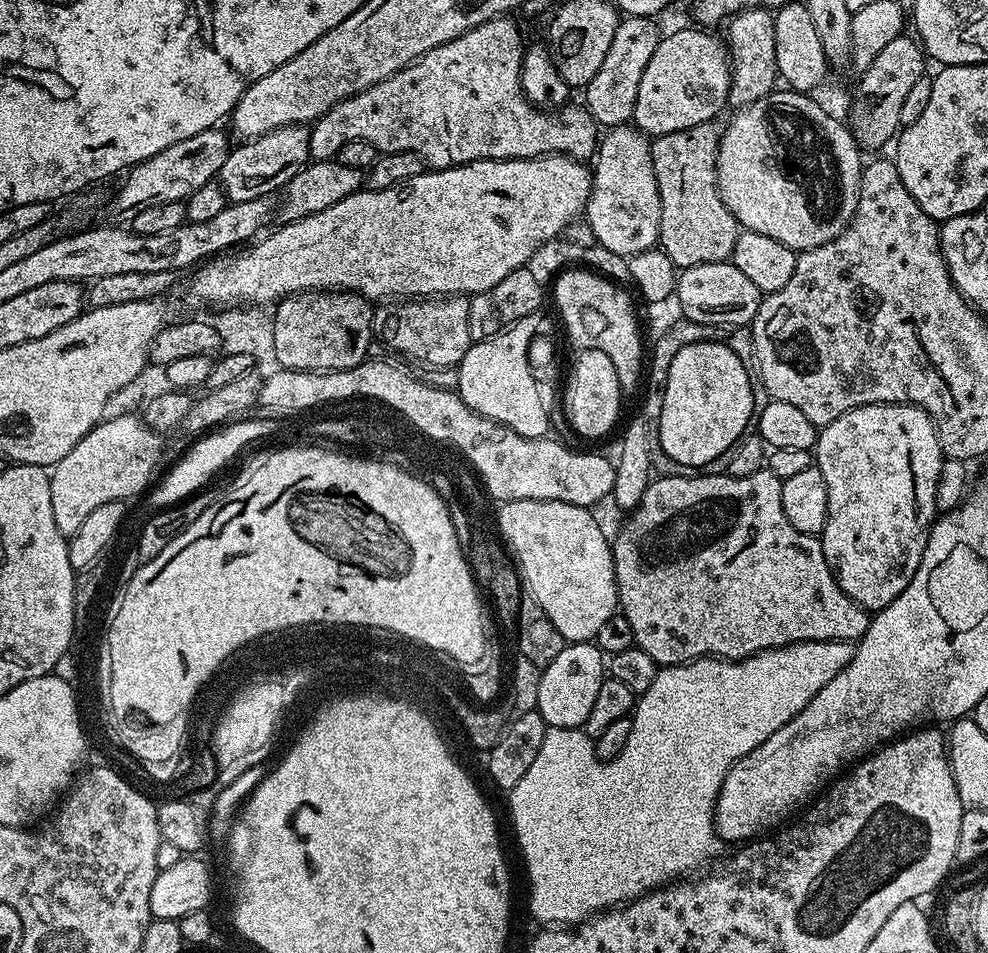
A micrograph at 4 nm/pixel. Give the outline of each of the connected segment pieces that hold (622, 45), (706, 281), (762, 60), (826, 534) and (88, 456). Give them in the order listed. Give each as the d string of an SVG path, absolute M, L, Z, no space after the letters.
M630 16L621 19L618 30L614 30L614 42L610 42L610 50L606 50L602 67L582 92L583 107L596 119L597 125L609 130L631 121L634 102L638 98L638 82L642 82L642 74L654 50L658 50L662 35L662 29L656 23L647 16Z
M730 262L723 264L703 264L702 266L690 266L679 273L676 281L676 295L681 302L684 311L685 321L693 320L696 324L744 324L751 325L752 319L756 316L756 311L762 299L762 293L738 266Z
M747 8L727 21L726 47L732 62L732 85L728 104L733 109L745 108L758 98L769 96L778 84L774 54L774 15L767 8Z
M867 404L858 406L838 418L834 422L823 425L819 429L814 449L814 466L822 470L822 478L826 478L826 494L828 495L828 517L822 533L822 543L826 562L836 575L838 586L850 597L854 598L864 608L879 610L890 606L906 586L910 586L910 578L914 578L914 570L918 570L918 562L922 562L922 554L926 550L928 535L932 522L938 513L935 506L935 495L938 489L939 472L945 462L944 451L940 448L940 439L936 433L936 423L928 416L928 411L916 404Z
M139 415L111 416L93 426L82 442L78 442L78 446L74 446L74 450L70 450L70 454L66 454L66 458L59 460L51 469L50 506L54 506L54 523L65 538L74 535L78 526L82 526L82 521L93 512L94 506L115 500L131 501L131 496L138 495L140 491L143 493L153 483L152 471L160 460L161 433L153 430Z

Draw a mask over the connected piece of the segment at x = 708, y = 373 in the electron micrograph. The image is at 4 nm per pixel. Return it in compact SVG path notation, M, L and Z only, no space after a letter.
M696 340L693 344L681 343L680 349L670 362L669 377L666 378L665 397L662 398L662 412L658 419L658 448L661 448L670 459L676 464L681 464L684 470L703 470L708 462L713 462L719 456L727 457L740 443L742 437L749 431L751 422L751 406L754 405L754 394L752 393L753 377L748 377L749 365L742 362L742 359L735 353L732 346L719 344L716 340Z

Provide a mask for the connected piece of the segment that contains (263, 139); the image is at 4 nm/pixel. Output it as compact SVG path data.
M287 124L262 134L256 140L237 145L229 151L226 162L222 162L218 177L224 199L229 204L250 202L250 198L271 197L279 193L310 160L310 131L302 124Z

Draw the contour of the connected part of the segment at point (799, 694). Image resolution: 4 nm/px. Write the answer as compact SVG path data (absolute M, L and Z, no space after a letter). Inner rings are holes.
M815 640L814 642L798 642L787 644L781 648L771 648L765 652L756 652L747 656L745 660L721 660L719 658L705 658L691 660L688 664L673 664L659 669L654 678L654 686L646 690L639 697L634 708L634 719L628 744L622 754L613 760L599 760L596 757L596 745L593 737L585 734L580 728L551 728L542 742L542 750L538 750L538 758L534 758L530 770L519 780L518 786L510 789L512 796L508 804L512 807L512 824L516 827L516 836L520 840L540 840L540 920L544 926L576 926L580 921L595 916L597 912L609 908L623 906L630 900L637 900L639 896L647 896L649 892L675 881L696 874L705 866L711 865L721 855L722 841L716 833L714 810L716 799L722 790L722 784L729 770L750 750L754 750L774 730L786 726L790 718L794 718L854 658L856 644L850 640Z

